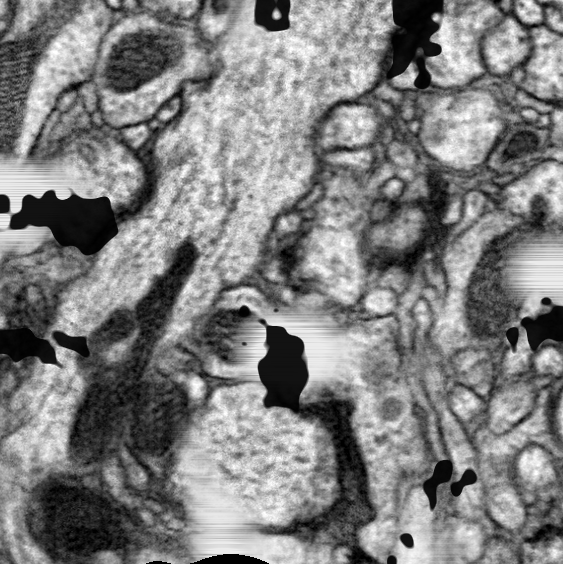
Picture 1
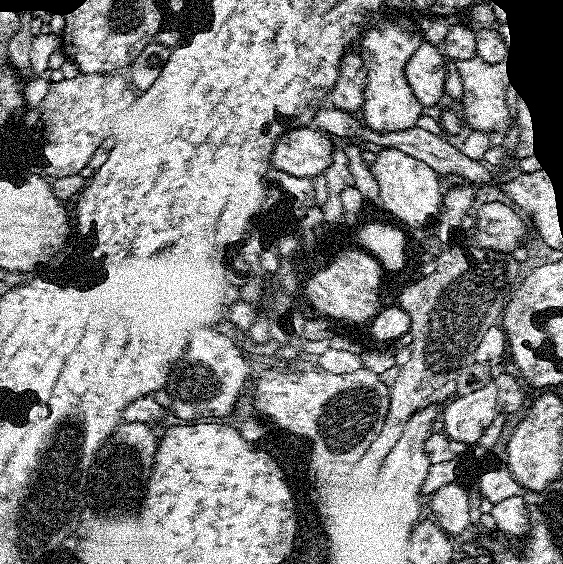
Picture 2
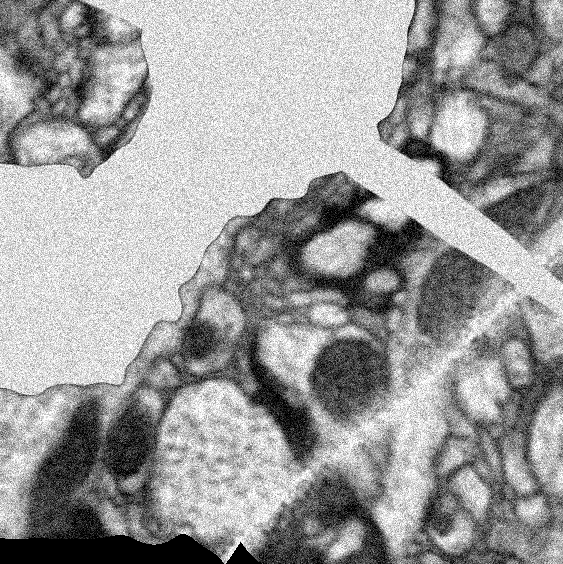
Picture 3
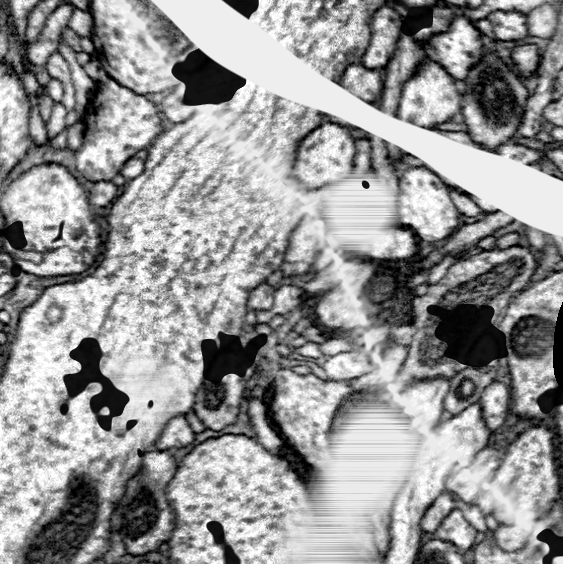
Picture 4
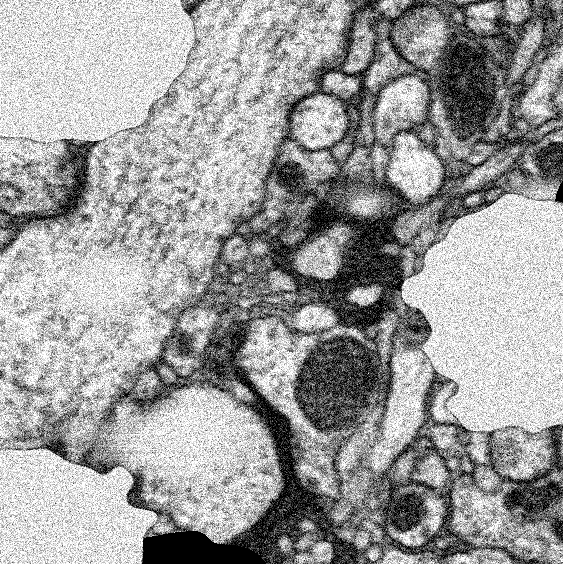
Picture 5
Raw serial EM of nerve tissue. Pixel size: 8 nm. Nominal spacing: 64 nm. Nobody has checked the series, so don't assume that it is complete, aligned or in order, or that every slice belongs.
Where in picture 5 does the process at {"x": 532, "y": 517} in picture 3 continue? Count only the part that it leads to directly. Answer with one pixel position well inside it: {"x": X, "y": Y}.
{"x": 486, "y": 478}

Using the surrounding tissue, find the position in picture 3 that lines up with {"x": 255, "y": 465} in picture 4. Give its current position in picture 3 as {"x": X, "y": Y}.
{"x": 235, "y": 408}

